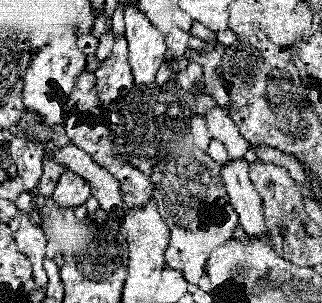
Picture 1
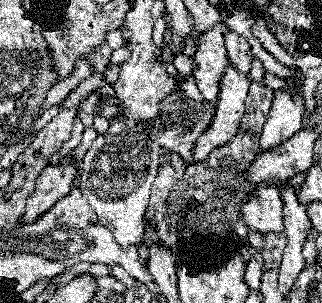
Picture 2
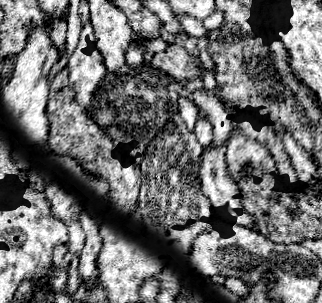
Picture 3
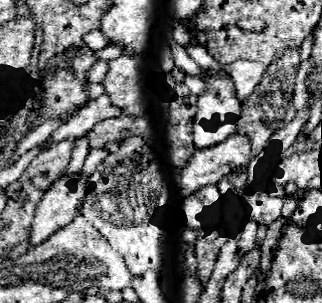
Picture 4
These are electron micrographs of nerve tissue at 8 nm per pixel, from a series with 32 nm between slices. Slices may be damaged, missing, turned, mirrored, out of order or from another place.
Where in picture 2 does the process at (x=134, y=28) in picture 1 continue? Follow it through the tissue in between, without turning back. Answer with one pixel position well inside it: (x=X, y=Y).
(x=210, y=62)

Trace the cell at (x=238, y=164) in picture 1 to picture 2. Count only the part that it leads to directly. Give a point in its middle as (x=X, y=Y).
(x=55, y=180)

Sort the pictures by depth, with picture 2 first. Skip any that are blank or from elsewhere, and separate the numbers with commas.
2, 4, 3, 1

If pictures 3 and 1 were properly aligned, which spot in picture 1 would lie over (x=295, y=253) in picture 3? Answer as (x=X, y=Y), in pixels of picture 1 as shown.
(x=304, y=277)

